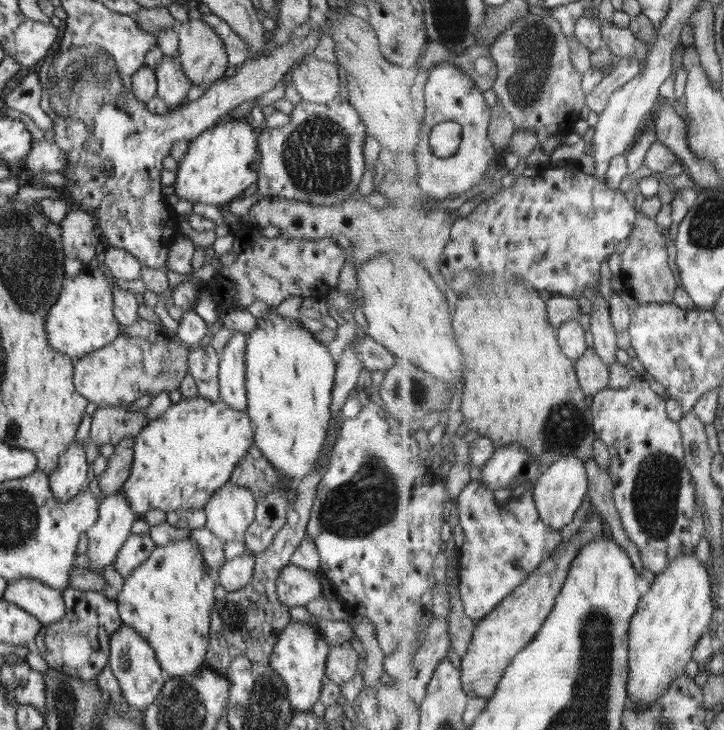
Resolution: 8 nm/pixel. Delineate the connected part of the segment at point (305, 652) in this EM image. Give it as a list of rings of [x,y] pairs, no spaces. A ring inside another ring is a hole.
[[[290,621],[278,636],[269,665],[283,678],[293,713],[310,711],[322,692],[327,656],[331,647],[312,623]]]

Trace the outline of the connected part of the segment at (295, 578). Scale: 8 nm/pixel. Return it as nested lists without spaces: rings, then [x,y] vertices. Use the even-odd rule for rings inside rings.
[[[292,562],[281,568],[276,586],[280,602],[288,608],[305,607],[316,596],[322,594],[322,585],[320,579],[316,577],[316,572],[306,570]]]

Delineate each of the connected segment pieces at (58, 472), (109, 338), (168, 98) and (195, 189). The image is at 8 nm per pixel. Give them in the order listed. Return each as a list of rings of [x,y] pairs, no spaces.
[[[72,441],[61,454],[56,470],[49,474],[54,498],[60,503],[76,498],[85,488],[87,468],[85,445],[80,441]]]
[[[86,266],[75,276],[66,276],[56,302],[46,312],[45,329],[50,348],[75,362],[111,344],[121,334],[121,324],[113,313],[113,285],[100,269]]]
[[[164,57],[154,68],[157,94],[172,109],[182,104],[191,89],[191,80],[184,74],[179,57]]]
[[[237,113],[189,141],[188,151],[177,168],[175,194],[193,204],[203,202],[219,206],[243,196],[244,190],[258,178],[258,133],[259,130],[248,123],[244,114]]]

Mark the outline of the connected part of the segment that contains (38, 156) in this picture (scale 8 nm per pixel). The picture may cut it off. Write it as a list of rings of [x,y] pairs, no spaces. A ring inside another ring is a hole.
[[[42,139],[34,140],[30,153],[22,161],[26,172],[63,172],[67,158],[56,142]]]

